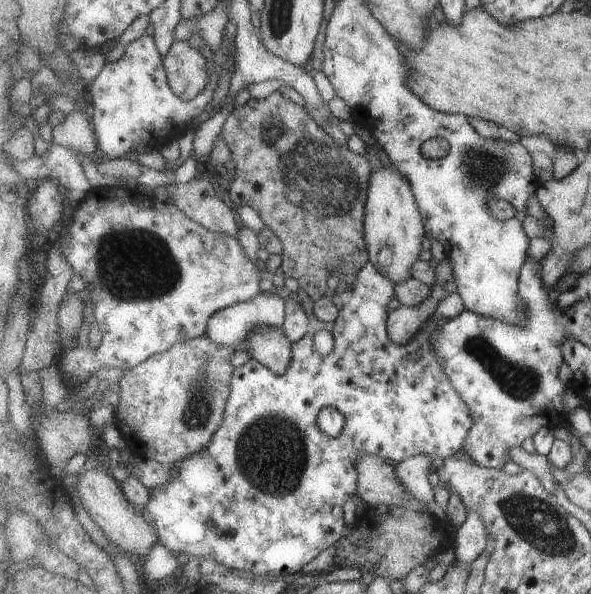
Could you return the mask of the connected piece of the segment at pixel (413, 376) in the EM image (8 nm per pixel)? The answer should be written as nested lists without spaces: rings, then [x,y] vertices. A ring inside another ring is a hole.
[[[373,261],[360,272],[355,283],[352,299],[347,305],[342,306],[340,316],[335,322],[335,350],[331,354],[321,354],[315,346],[316,334],[307,333],[305,338],[294,343],[293,362],[287,372],[273,372],[271,368],[252,358],[245,365],[236,368],[233,375],[232,395],[229,397],[228,411],[225,422],[215,435],[210,445],[197,452],[194,456],[189,456],[187,460],[171,466],[173,478],[167,486],[151,489],[151,500],[147,504],[146,510],[154,517],[157,529],[160,530],[161,541],[171,550],[179,553],[188,553],[200,558],[214,558],[218,563],[224,564],[230,569],[243,570],[243,572],[252,572],[257,578],[260,576],[275,575],[278,577],[292,578],[303,573],[303,568],[313,562],[317,556],[321,556],[325,550],[335,546],[345,536],[345,504],[352,500],[355,494],[360,491],[360,469],[357,464],[364,456],[380,456],[388,459],[395,464],[403,463],[407,459],[421,454],[437,454],[443,458],[453,457],[459,454],[459,450],[465,449],[465,440],[468,439],[470,432],[476,427],[477,420],[473,413],[472,405],[463,397],[463,394],[455,388],[452,378],[449,376],[445,366],[441,364],[433,339],[437,330],[443,328],[449,322],[444,317],[431,318],[419,334],[407,344],[399,346],[391,340],[388,330],[388,320],[390,317],[389,304],[396,298],[396,284],[377,268]],[[327,407],[335,407],[341,410],[347,418],[347,428],[341,436],[331,436],[325,432],[320,425],[320,414]]]

